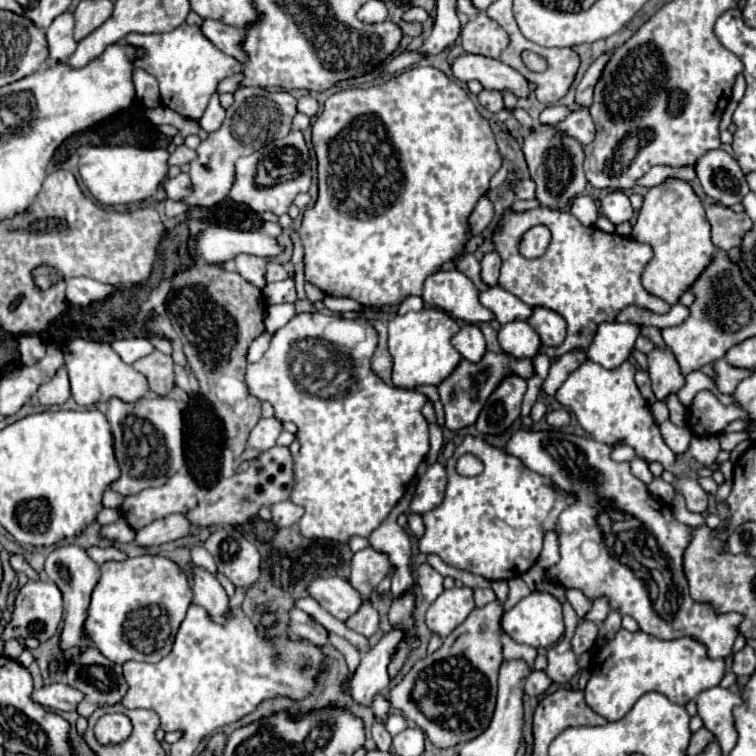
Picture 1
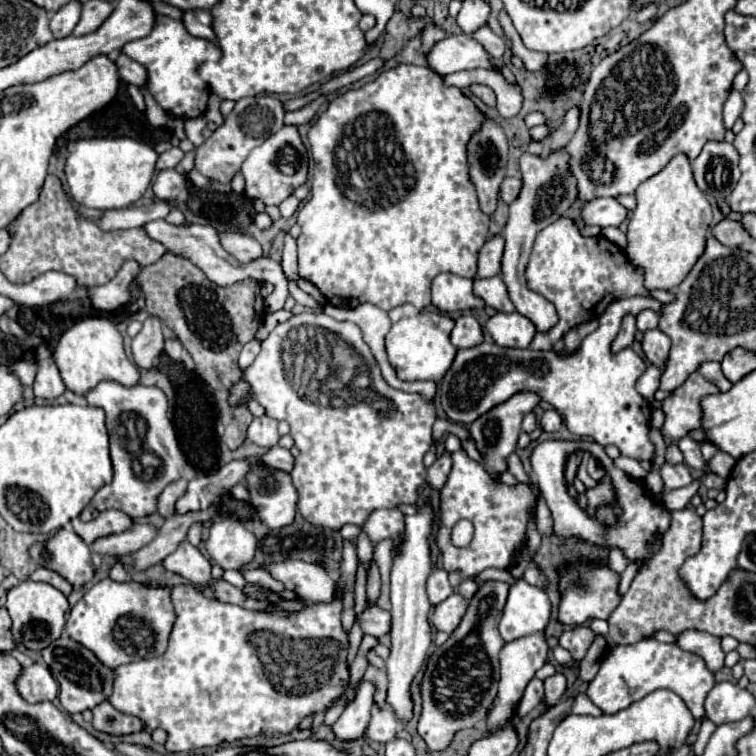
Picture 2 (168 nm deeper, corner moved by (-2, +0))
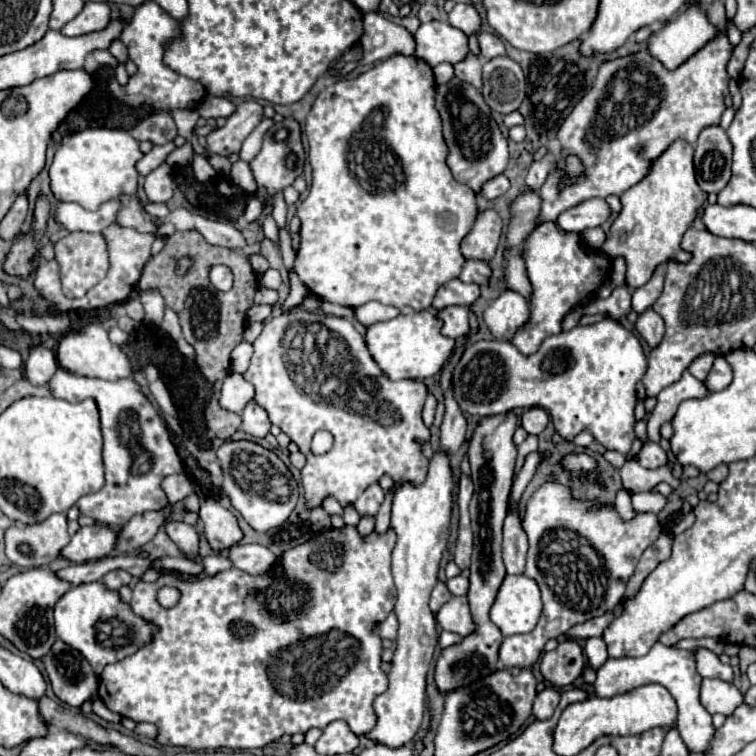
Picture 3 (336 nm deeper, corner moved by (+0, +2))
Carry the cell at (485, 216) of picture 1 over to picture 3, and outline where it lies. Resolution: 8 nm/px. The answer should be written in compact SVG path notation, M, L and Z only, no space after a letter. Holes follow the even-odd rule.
M452 78L446 84L436 86L436 110L442 118L442 134L448 146L446 166L450 168L452 176L460 182L470 186L474 192L482 188L482 182L502 174L508 166L508 142L498 130L496 120L492 118L490 106L484 102L482 94L462 82L460 78Z

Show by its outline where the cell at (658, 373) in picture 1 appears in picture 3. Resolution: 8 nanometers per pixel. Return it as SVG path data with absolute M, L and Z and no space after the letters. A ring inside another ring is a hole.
M652 308L644 310L642 314L638 314L636 330L640 332L640 336L642 336L642 338L652 346L652 348L658 346L658 342L662 340L662 330L664 330L662 316L656 314Z

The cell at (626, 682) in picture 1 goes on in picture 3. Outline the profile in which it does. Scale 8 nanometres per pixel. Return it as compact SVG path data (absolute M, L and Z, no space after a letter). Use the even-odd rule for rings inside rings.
M656 642L646 656L640 658L608 658L604 666L598 670L598 678L594 682L594 692L600 698L612 698L614 694L624 694L626 690L644 686L644 684L662 684L666 690L674 696L678 704L678 720L676 728L688 748L688 752L702 752L706 754L710 750L710 742L714 740L714 726L712 726L712 716L710 712L700 704L698 690L700 690L700 674L696 672L696 658L694 654L680 650L680 648L670 648L662 646Z

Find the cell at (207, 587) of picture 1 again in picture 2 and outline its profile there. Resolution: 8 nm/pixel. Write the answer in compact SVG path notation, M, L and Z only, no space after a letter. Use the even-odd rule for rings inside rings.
M186 540L170 556L164 558L164 566L184 576L194 586L206 586L212 582L210 562L200 554L198 548L194 548Z

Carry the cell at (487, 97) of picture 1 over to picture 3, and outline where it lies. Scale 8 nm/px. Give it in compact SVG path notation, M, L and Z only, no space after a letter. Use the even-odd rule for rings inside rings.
M468 52L464 60L456 62L454 64L454 74L460 80L472 84L474 88L478 88L478 90L482 88L482 62L480 62L480 58L476 54Z

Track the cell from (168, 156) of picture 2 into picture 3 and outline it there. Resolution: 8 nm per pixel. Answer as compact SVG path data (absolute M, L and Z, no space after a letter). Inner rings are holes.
M168 142L166 146L154 146L148 154L144 154L144 156L136 162L138 174L146 176L146 174L150 174L152 170L156 170L156 168L166 160L166 156L168 156L174 148L176 148L174 142Z

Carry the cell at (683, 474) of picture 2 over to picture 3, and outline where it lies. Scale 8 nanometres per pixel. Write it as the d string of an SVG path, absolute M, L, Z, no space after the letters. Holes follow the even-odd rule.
M650 440L642 444L642 448L636 456L644 468L658 468L658 466L666 464L666 452L656 442L650 442Z

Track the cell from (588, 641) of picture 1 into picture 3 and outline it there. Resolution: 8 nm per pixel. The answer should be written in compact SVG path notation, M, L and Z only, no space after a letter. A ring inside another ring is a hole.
M564 638L558 648L544 652L540 658L540 672L550 684L548 688L560 688L572 684L584 670L584 654L578 642Z

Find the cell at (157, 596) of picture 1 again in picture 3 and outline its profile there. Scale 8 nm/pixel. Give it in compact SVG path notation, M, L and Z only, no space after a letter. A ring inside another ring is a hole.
M102 582L72 586L54 606L54 626L58 638L78 650L90 662L96 676L100 676L108 664L134 654L152 638L154 630L158 630L154 624L134 616L130 606L120 600L118 592L106 590Z

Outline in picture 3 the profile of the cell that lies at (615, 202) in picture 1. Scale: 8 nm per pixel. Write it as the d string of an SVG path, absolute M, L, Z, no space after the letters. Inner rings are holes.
M590 198L580 202L578 206L564 210L558 216L556 224L564 232L582 232L586 228L602 226L602 222L606 222L608 216L610 216L610 208L606 206L606 202L602 198Z

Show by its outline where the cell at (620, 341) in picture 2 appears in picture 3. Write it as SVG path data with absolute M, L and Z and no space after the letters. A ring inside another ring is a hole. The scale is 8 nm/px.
M622 284L622 286L616 286L608 298L588 302L583 307L583 311L588 315L608 312L614 320L620 320L630 312L630 298L632 298L632 290L626 284Z

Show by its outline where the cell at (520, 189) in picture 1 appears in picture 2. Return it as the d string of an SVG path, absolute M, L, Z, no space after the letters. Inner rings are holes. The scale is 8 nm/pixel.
M504 178L502 186L500 186L500 196L502 196L502 200L506 204L512 204L518 198L520 190L522 190L522 180L518 180L518 178Z

